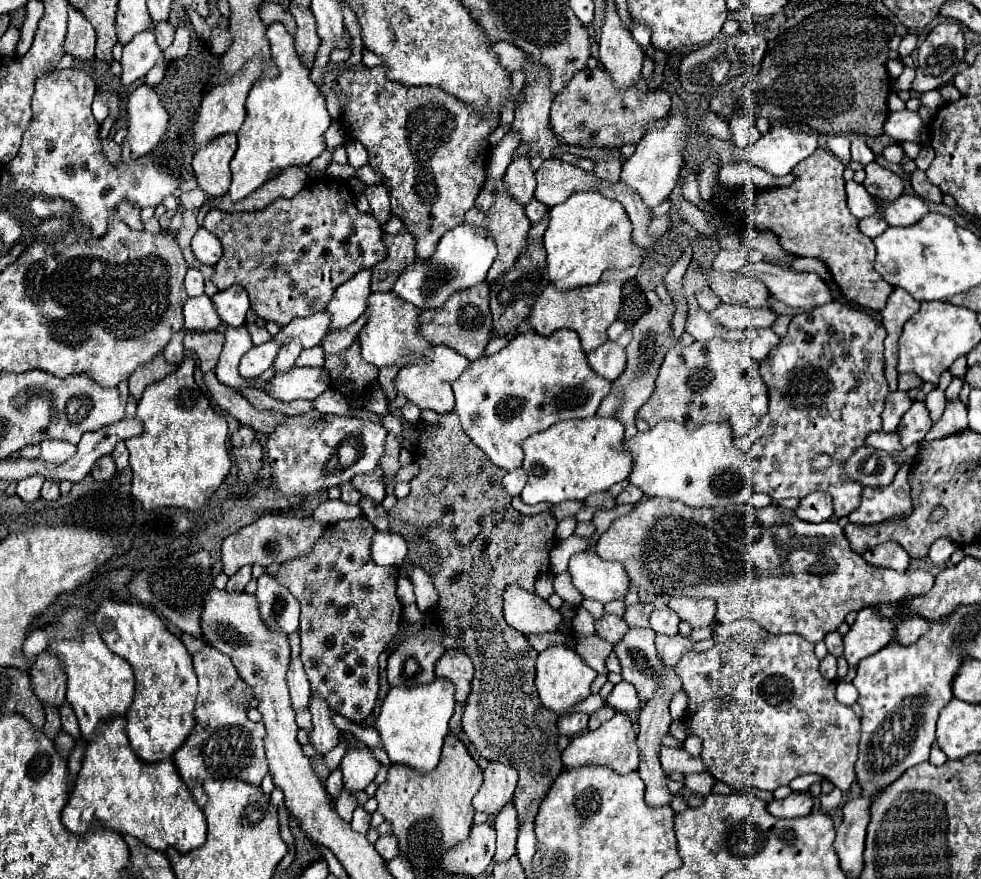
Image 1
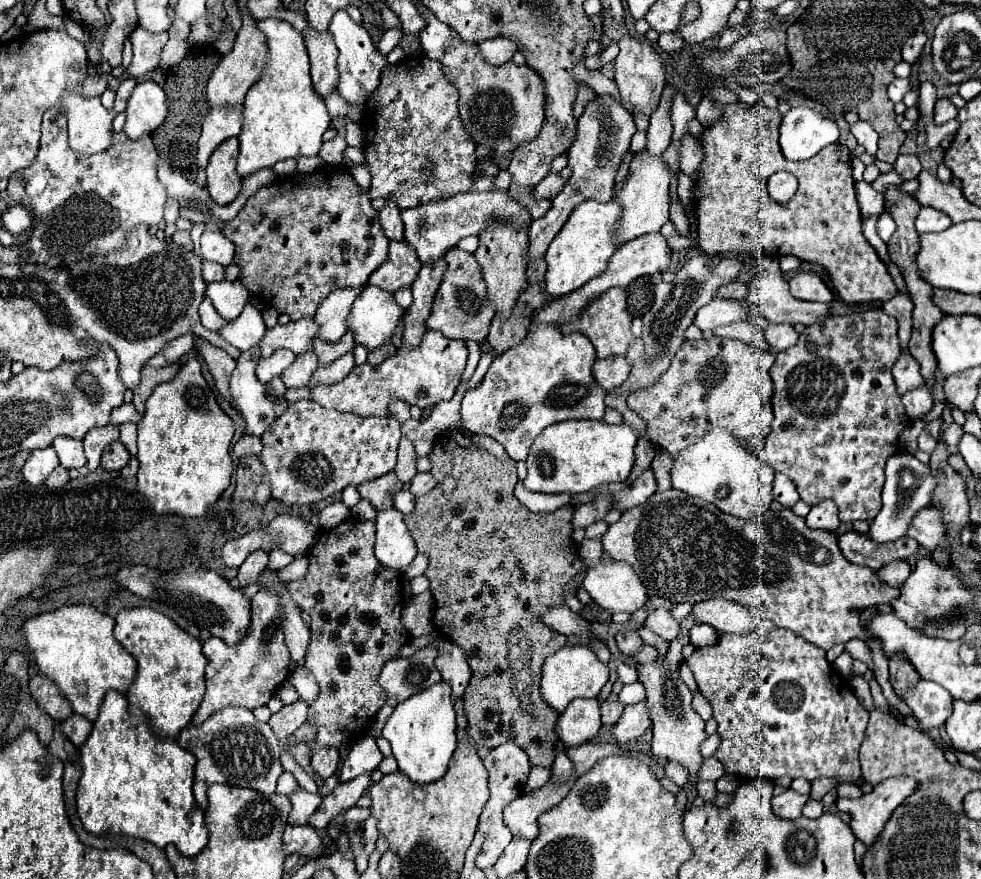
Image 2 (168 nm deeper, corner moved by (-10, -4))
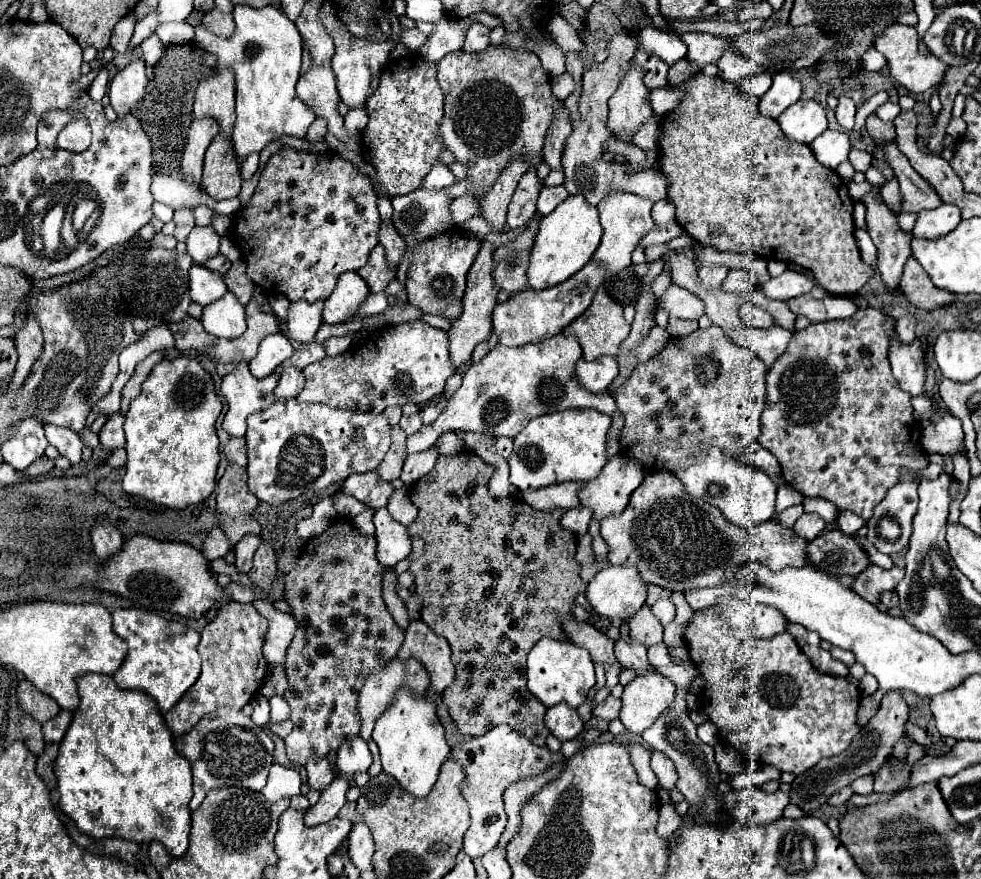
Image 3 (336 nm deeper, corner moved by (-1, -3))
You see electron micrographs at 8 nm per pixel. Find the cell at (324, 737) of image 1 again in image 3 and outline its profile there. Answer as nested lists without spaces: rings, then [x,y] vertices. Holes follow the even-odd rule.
[[[314,759],[306,763],[306,773],[308,773],[308,785],[310,789],[322,791],[324,787],[328,787],[334,779],[334,773],[328,765],[326,759]]]

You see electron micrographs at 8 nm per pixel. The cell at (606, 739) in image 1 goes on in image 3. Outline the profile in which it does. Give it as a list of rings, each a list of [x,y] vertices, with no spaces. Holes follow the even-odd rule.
[[[656,669],[638,675],[624,687],[620,721],[632,733],[648,729],[658,715],[672,705],[676,697],[676,685]]]

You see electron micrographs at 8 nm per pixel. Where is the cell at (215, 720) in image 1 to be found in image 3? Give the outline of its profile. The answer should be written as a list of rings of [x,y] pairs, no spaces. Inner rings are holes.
[[[220,709],[202,717],[192,731],[174,739],[176,751],[192,765],[194,797],[190,809],[198,809],[206,793],[218,787],[248,787],[260,791],[266,785],[268,769],[272,765],[274,743],[252,717],[246,717],[240,709]]]

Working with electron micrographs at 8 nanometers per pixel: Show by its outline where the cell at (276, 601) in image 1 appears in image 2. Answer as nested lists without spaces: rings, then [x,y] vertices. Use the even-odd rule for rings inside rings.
[[[259,590],[251,600],[251,612],[251,626],[241,644],[227,646],[215,636],[203,644],[203,654],[207,658],[207,692],[197,714],[193,716],[193,724],[201,724],[215,710],[221,710],[225,706],[243,706],[247,710],[265,706],[271,696],[281,688],[283,680],[289,676],[291,662],[281,630],[277,594],[269,594],[269,590]]]

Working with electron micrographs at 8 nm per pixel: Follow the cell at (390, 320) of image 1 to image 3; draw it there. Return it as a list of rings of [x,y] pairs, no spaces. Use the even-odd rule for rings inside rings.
[[[342,273],[332,295],[324,301],[322,319],[326,323],[342,323],[356,313],[368,297],[368,285],[358,273]]]

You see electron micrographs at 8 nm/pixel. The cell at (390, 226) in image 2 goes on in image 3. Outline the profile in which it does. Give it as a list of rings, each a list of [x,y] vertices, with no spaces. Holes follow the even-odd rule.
[[[392,221],[382,223],[382,227],[380,227],[380,231],[378,231],[378,241],[380,241],[380,245],[382,245],[384,251],[386,251],[388,263],[396,269],[396,267],[400,265],[400,261],[404,259],[406,241],[398,235],[396,227],[392,225]]]

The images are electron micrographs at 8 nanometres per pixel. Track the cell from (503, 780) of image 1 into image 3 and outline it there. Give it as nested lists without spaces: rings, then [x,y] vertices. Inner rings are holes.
[[[508,725],[494,727],[486,735],[456,743],[450,749],[450,757],[460,761],[466,775],[466,779],[462,781],[462,795],[470,805],[470,827],[464,835],[464,853],[472,859],[482,857],[484,853],[494,849],[506,827],[508,817],[502,801],[502,793],[506,791],[506,787],[510,787],[514,781],[536,777],[550,765],[564,761],[564,755],[560,751],[550,751],[546,745],[532,745],[532,741],[528,741],[524,735],[516,733]]]

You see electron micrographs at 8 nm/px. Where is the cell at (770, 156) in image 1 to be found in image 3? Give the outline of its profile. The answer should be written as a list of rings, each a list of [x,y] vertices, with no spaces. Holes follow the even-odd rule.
[[[798,99],[778,117],[778,123],[788,139],[804,145],[810,145],[828,129],[826,113],[814,99]]]

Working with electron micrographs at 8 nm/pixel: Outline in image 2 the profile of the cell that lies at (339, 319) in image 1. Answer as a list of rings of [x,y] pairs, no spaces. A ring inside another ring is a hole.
[[[359,288],[359,290],[335,290],[335,292],[331,292],[331,294],[321,302],[321,306],[319,306],[317,314],[315,314],[315,320],[317,320],[317,324],[319,324],[319,338],[321,338],[321,340],[325,340],[325,342],[337,342],[337,340],[349,330],[349,326],[347,326],[347,316],[349,316],[349,310],[353,308],[353,302],[357,300],[357,294],[359,294],[361,290],[363,290],[363,288]]]

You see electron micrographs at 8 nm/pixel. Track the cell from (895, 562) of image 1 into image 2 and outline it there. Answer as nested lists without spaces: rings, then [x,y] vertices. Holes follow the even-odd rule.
[[[893,560],[893,562],[885,564],[885,566],[881,566],[881,570],[877,570],[877,574],[879,574],[879,578],[883,582],[889,582],[889,586],[901,588],[903,582],[911,574],[911,566],[909,566],[907,560]]]

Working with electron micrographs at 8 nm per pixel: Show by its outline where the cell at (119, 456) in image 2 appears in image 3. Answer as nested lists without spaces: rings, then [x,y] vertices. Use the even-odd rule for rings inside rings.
[[[114,413],[108,415],[108,421],[104,423],[102,431],[100,431],[100,443],[108,449],[118,449],[124,447],[124,413]]]

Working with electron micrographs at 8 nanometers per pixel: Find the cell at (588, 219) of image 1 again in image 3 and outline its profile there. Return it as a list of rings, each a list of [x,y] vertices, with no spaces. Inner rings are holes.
[[[570,195],[552,213],[540,219],[538,237],[534,237],[534,245],[530,249],[530,265],[526,269],[528,287],[548,289],[572,277],[592,259],[594,251],[600,245],[600,239],[602,227],[598,221],[598,209],[588,205],[584,197]]]

